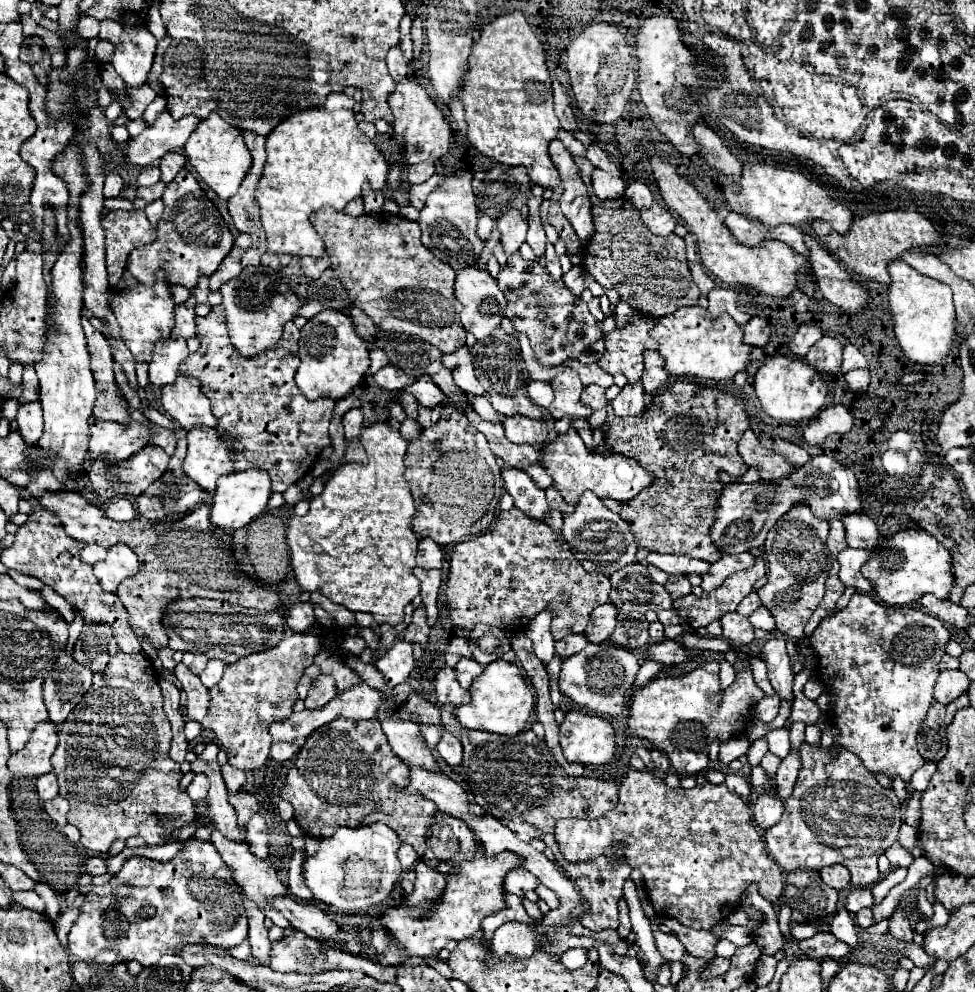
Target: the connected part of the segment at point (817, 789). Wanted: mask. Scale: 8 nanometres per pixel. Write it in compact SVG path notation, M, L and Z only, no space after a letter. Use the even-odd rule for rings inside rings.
M805 742L801 746L801 774L795 782L793 792L787 802L781 820L765 832L765 842L769 852L775 856L775 862L791 872L791 870L821 870L823 866L843 864L851 872L851 886L869 888L879 880L877 858L893 844L899 836L899 826L904 822L904 808L899 806L899 798L893 790L885 790L879 786L873 774L865 770L861 760L841 750L837 758L831 760L829 750L811 746Z

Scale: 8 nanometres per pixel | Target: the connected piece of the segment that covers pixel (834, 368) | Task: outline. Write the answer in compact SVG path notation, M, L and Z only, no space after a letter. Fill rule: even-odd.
M823 336L811 346L805 360L823 374L837 374L841 370L841 350L843 346L839 344L839 340Z

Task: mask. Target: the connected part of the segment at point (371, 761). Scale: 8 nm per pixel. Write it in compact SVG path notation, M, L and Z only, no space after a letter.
M337 718L329 726L321 726L315 730L299 750L295 766L287 774L287 782L283 788L281 798L291 802L295 808L295 822L303 828L307 836L313 838L331 838L337 828L341 826L369 826L375 822L387 824L391 830L397 832L403 844L415 848L417 858L425 856L425 832L433 824L433 814L437 806L417 794L395 794L391 788L397 786L399 790L409 786L409 768L401 758L397 758L385 740L381 724L375 720L343 720Z

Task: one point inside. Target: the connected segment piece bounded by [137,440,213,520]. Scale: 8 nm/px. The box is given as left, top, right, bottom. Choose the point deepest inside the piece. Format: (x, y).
(172, 494)

